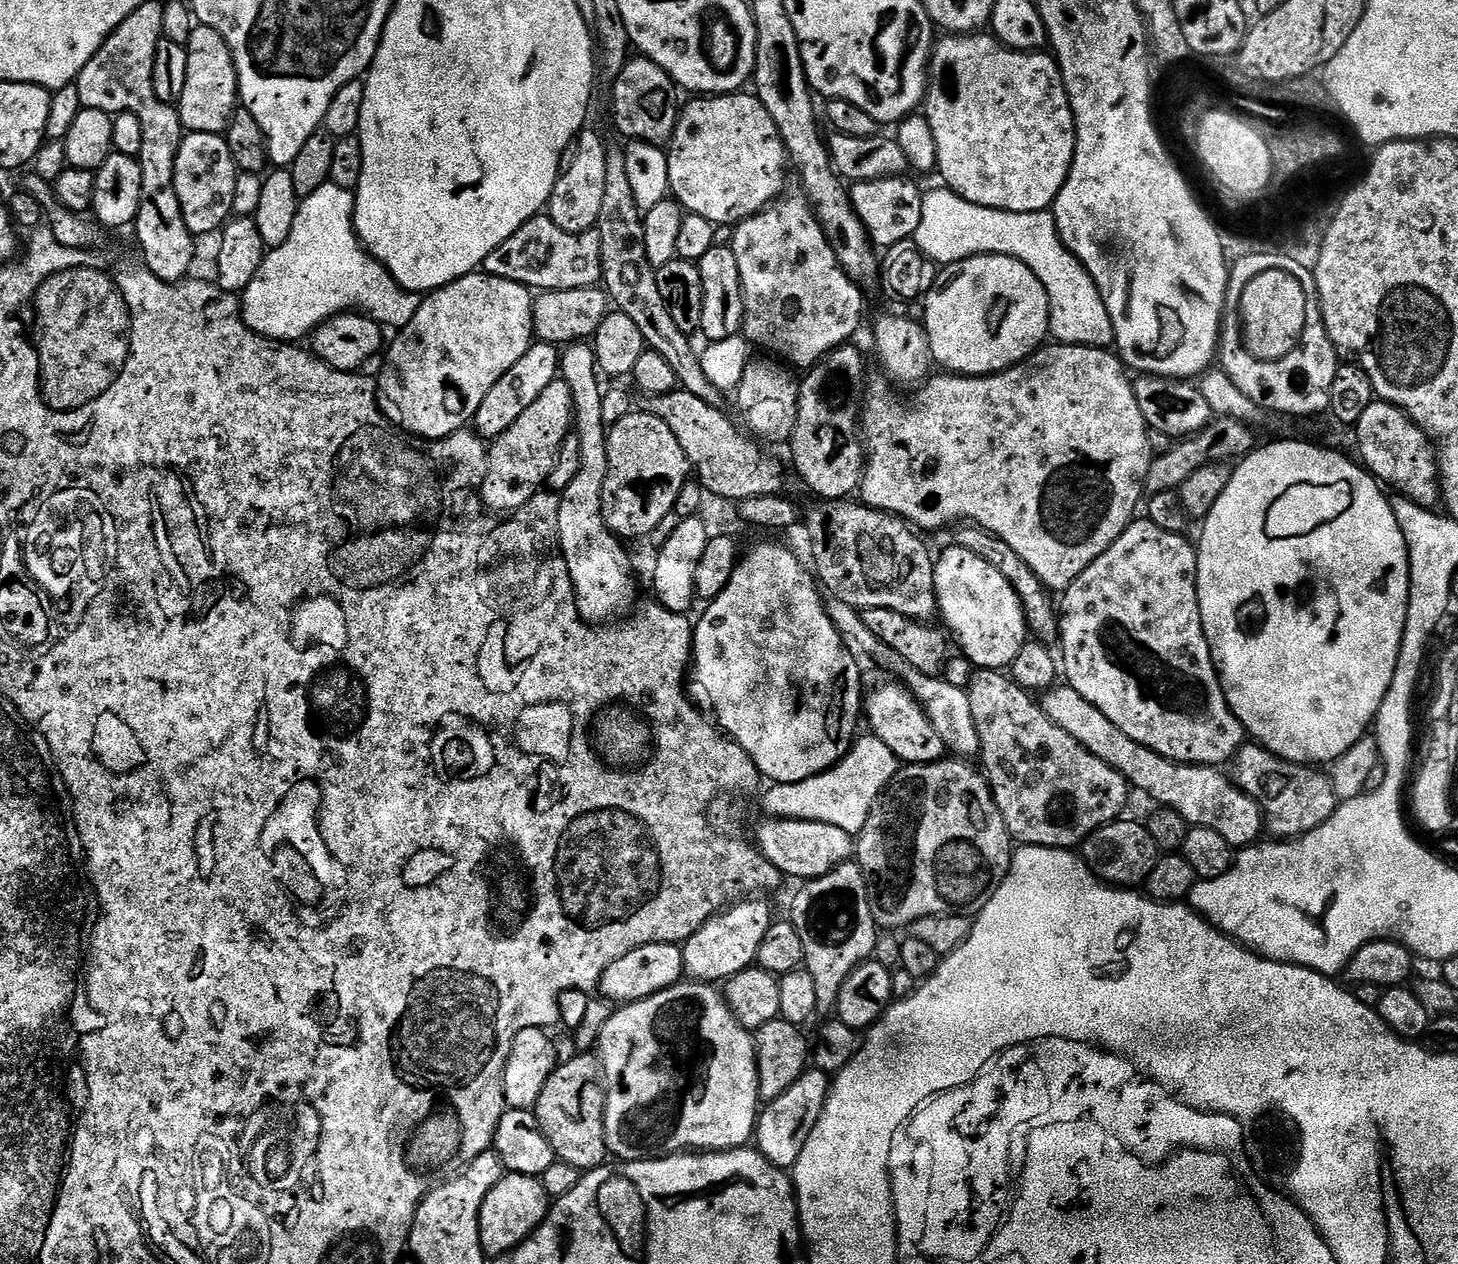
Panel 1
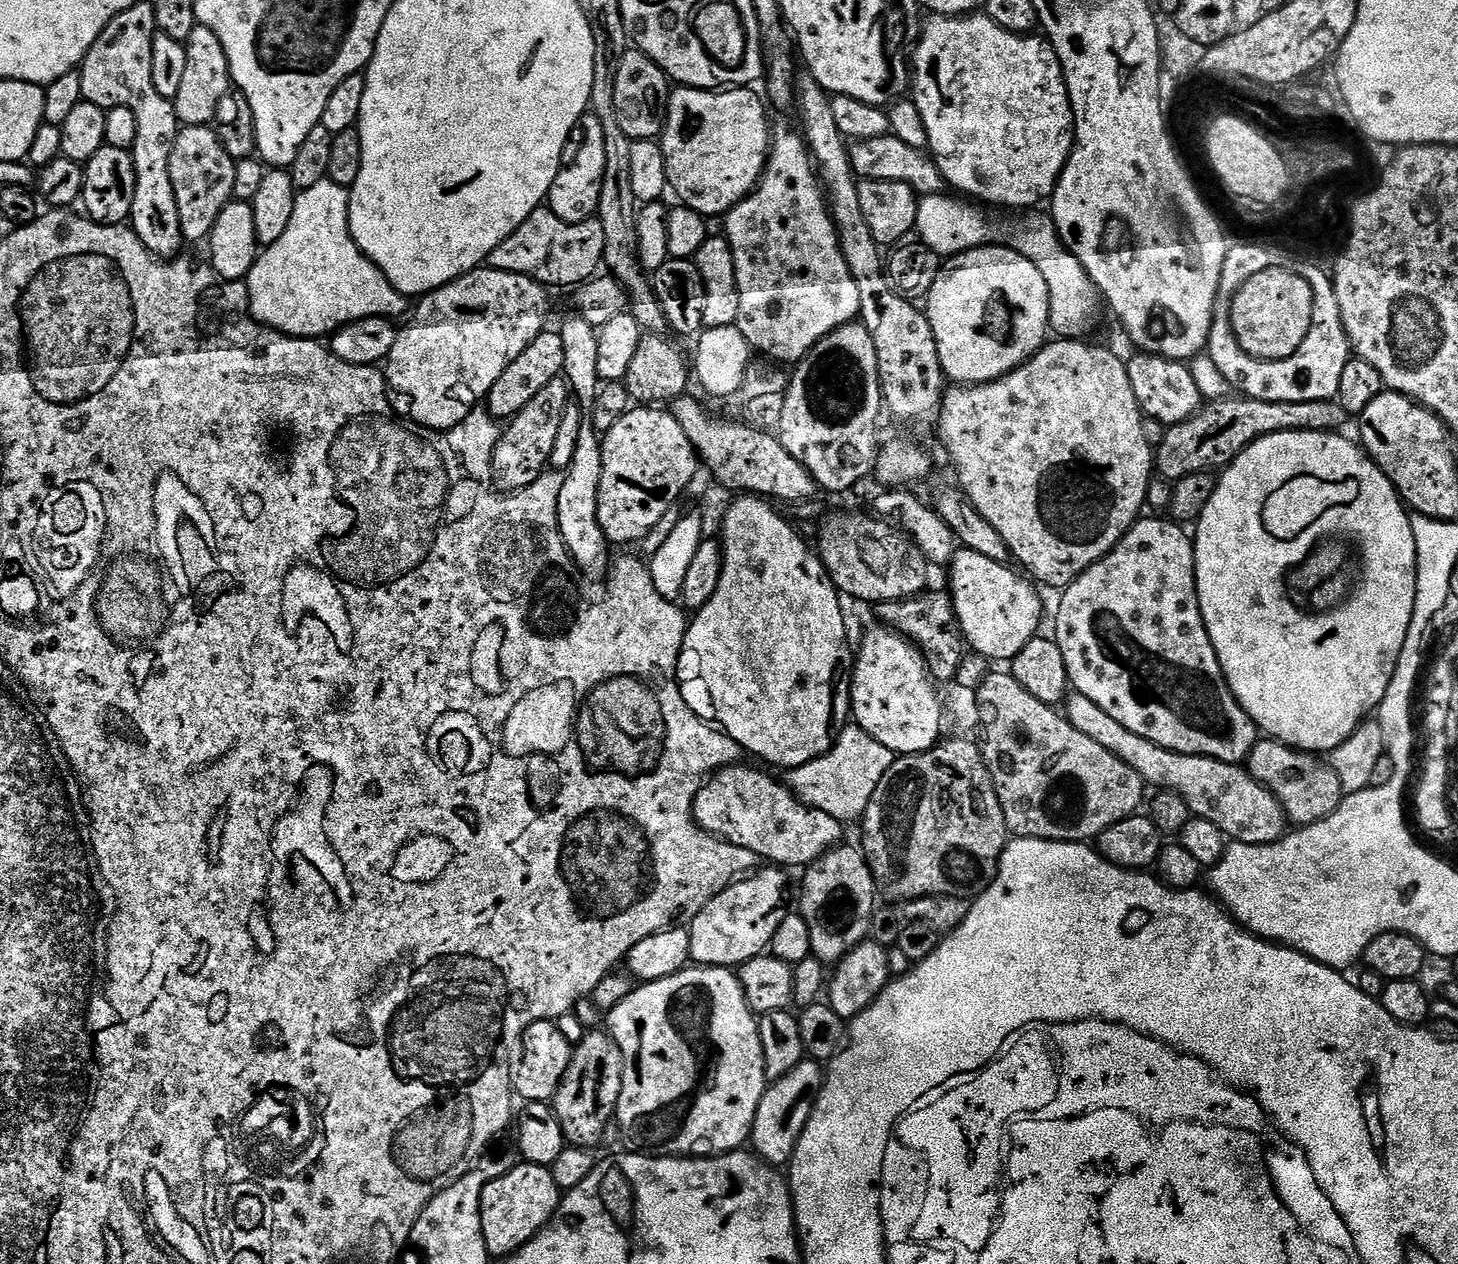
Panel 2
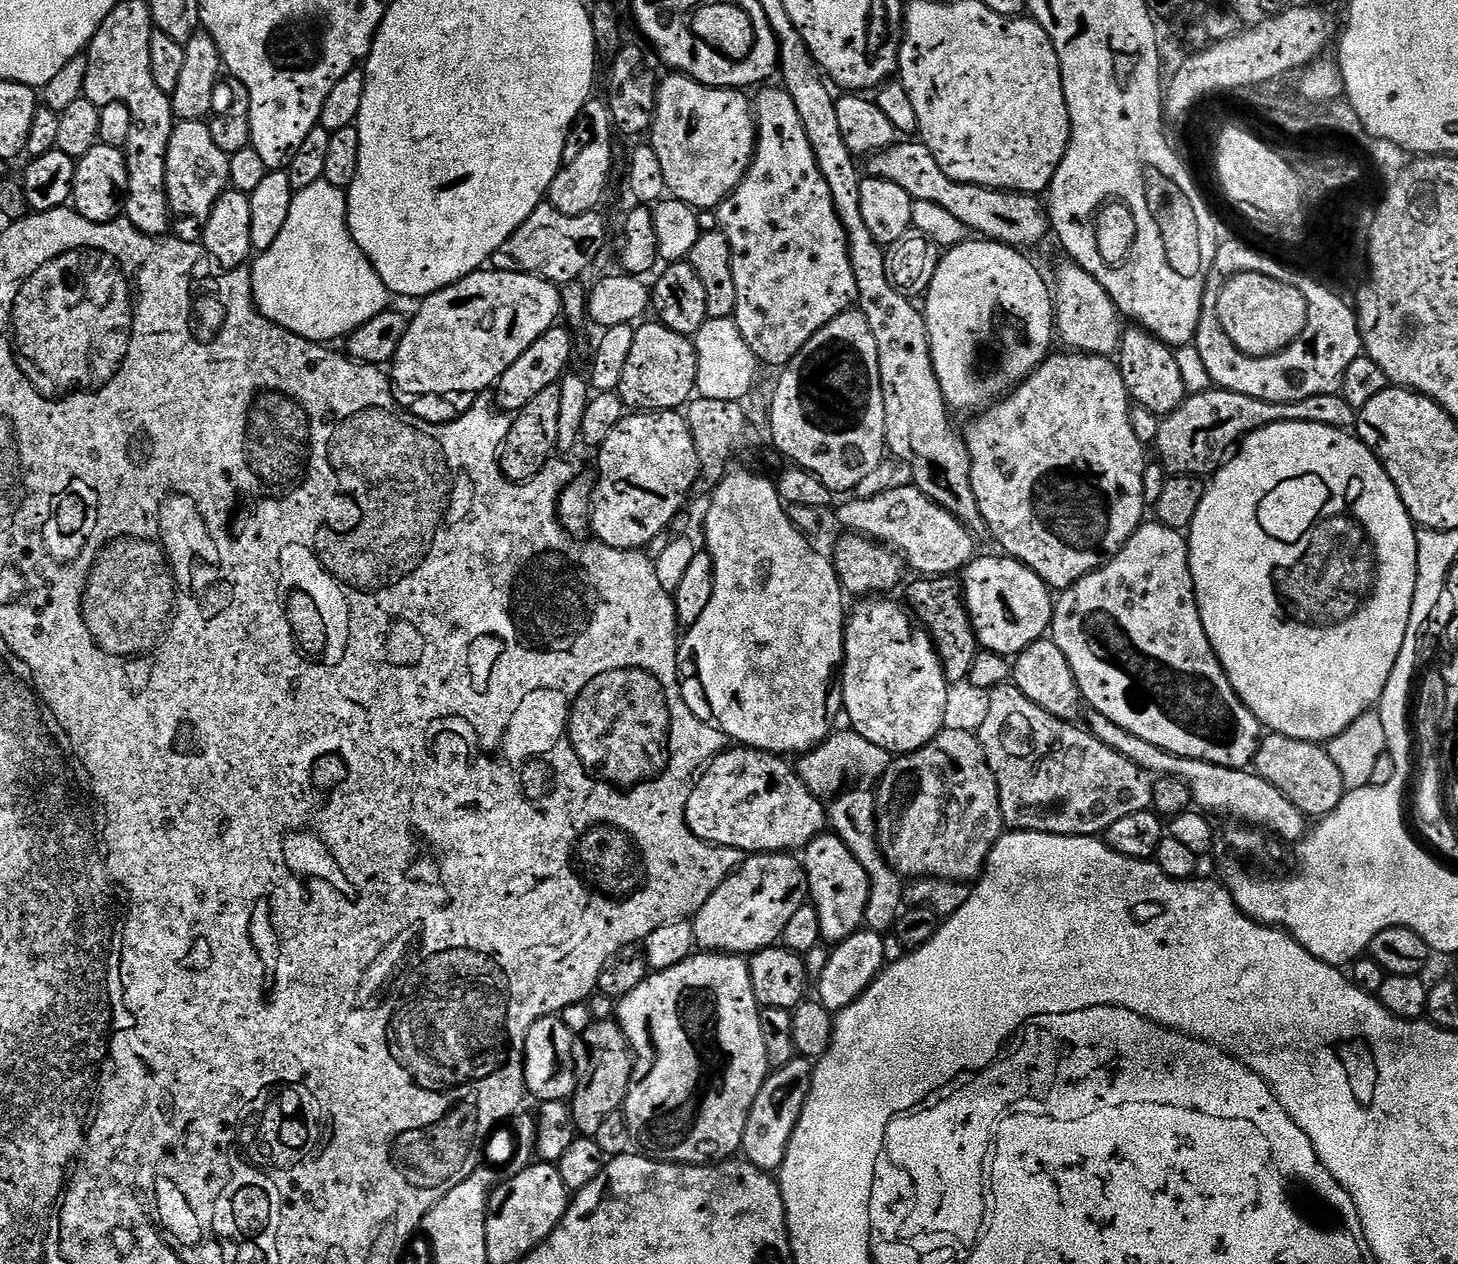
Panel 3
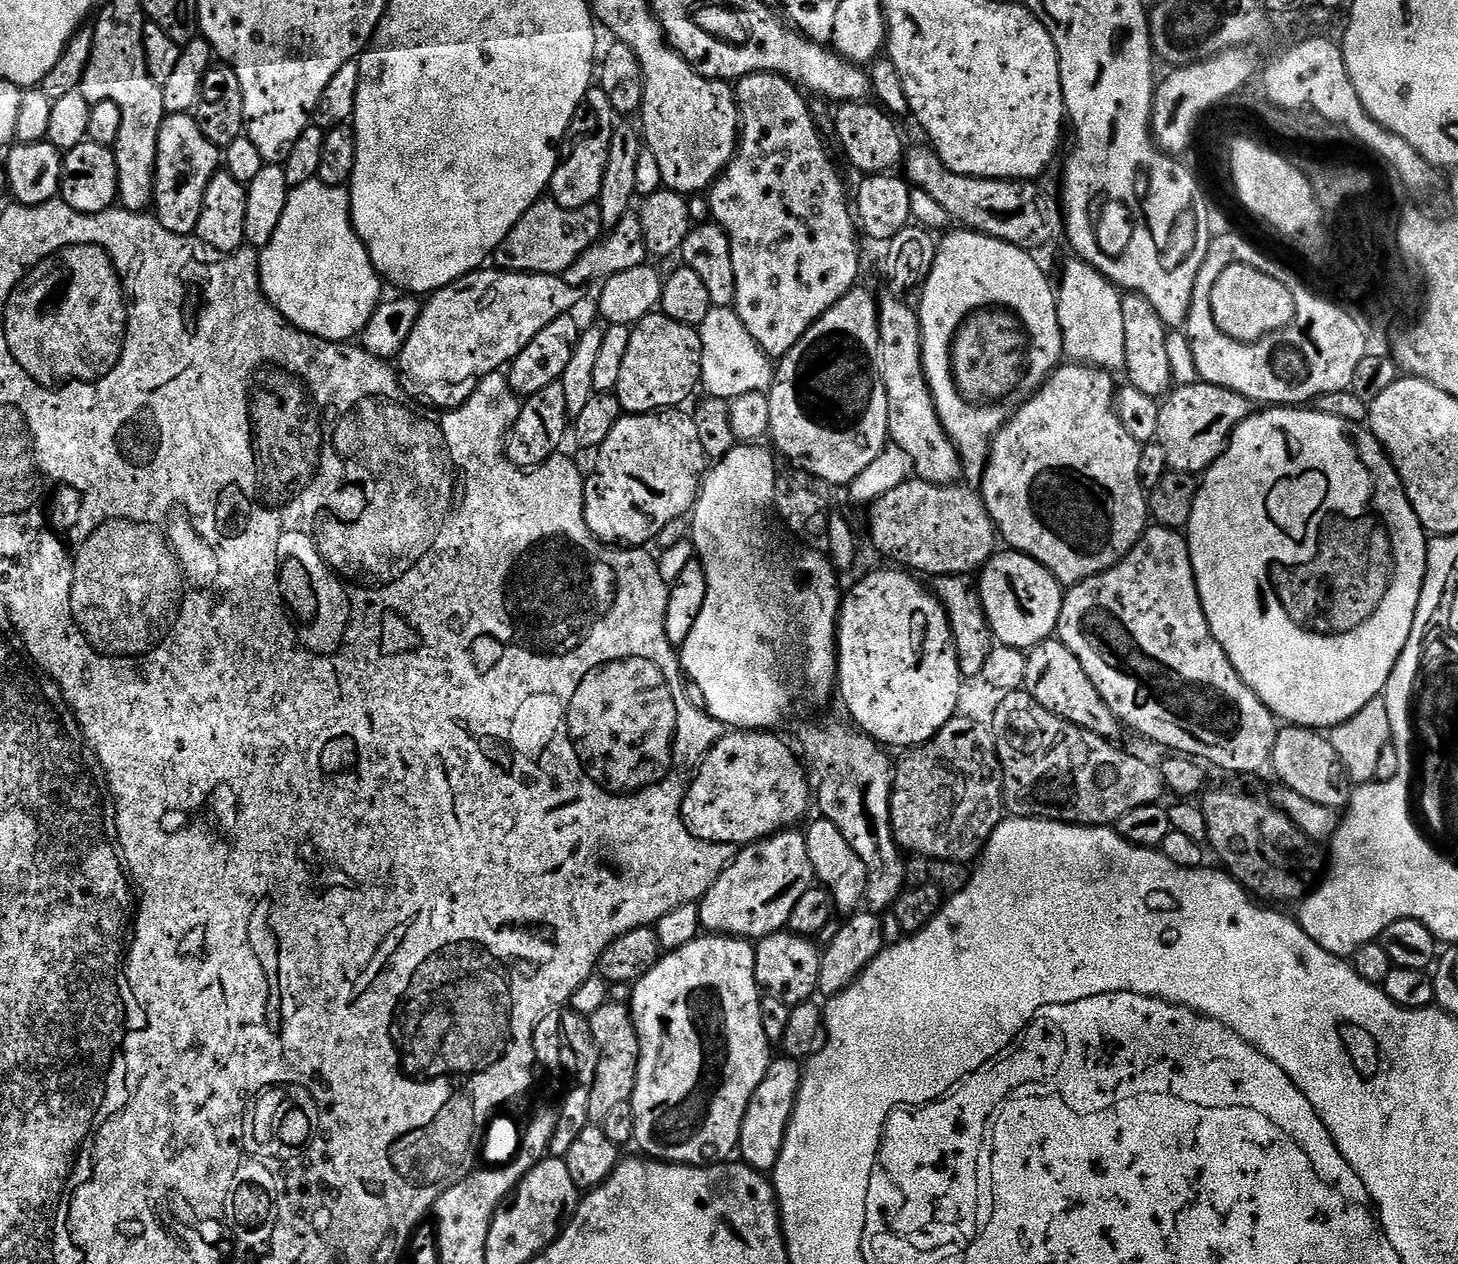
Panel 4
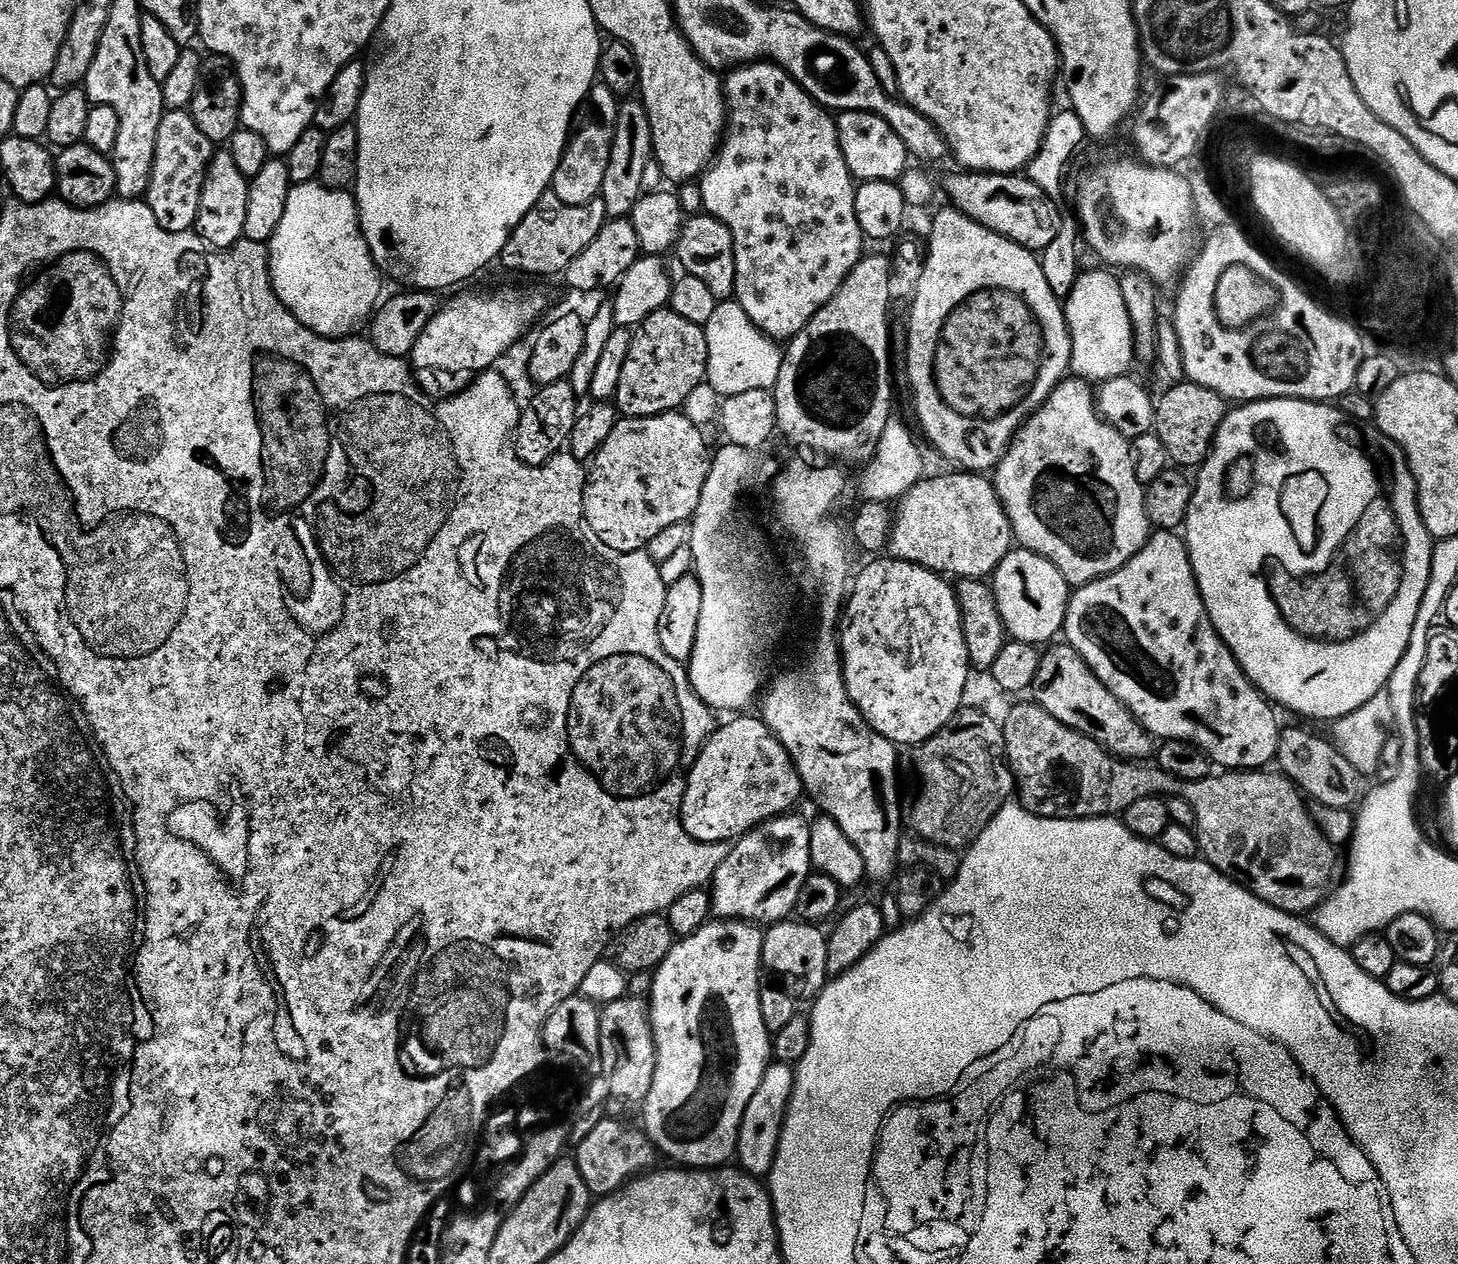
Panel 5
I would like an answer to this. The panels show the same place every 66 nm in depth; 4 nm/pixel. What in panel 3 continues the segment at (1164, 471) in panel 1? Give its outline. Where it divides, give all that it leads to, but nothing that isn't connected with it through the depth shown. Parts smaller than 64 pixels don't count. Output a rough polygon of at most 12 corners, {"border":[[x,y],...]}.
{"border":[[1211,388],[1161,419],[1167,475],[1212,476],[1280,421],[1349,431],[1339,393],[1270,403]]}

